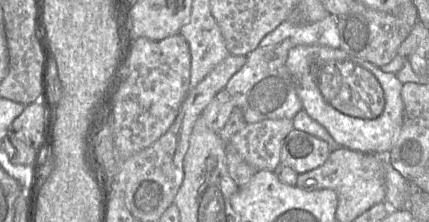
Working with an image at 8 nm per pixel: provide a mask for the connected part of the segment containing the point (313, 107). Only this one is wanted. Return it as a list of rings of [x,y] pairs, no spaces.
[[[299,45],[290,49],[287,69],[294,79],[296,91],[304,110],[322,125],[340,147],[362,153],[386,156],[393,148],[403,123],[403,84],[395,74],[383,72],[373,64],[355,58],[340,48],[321,45]]]

